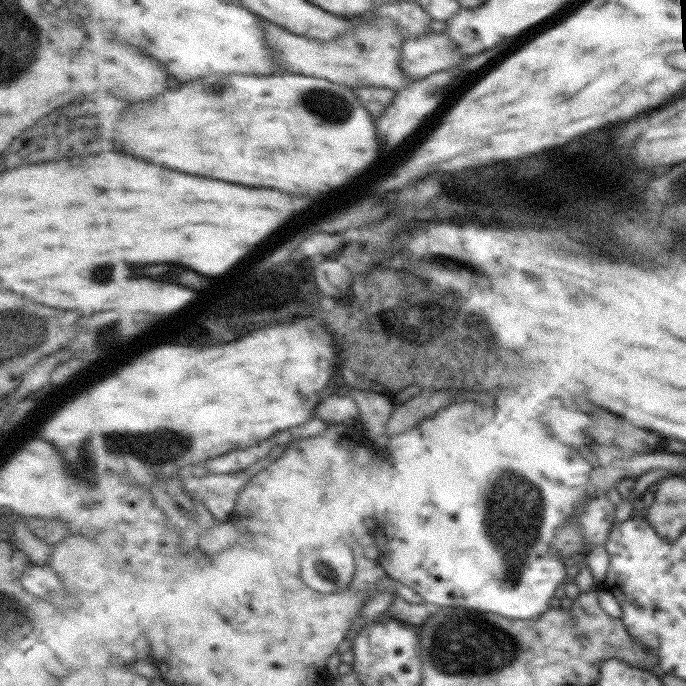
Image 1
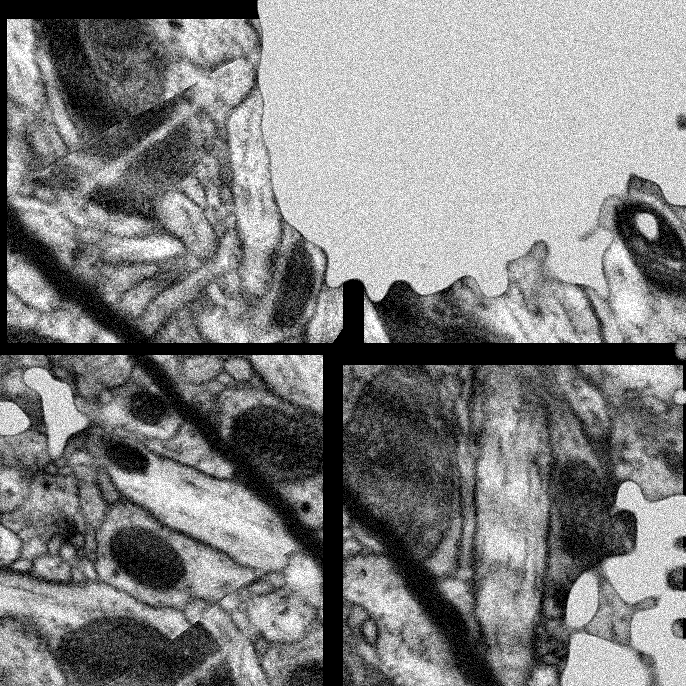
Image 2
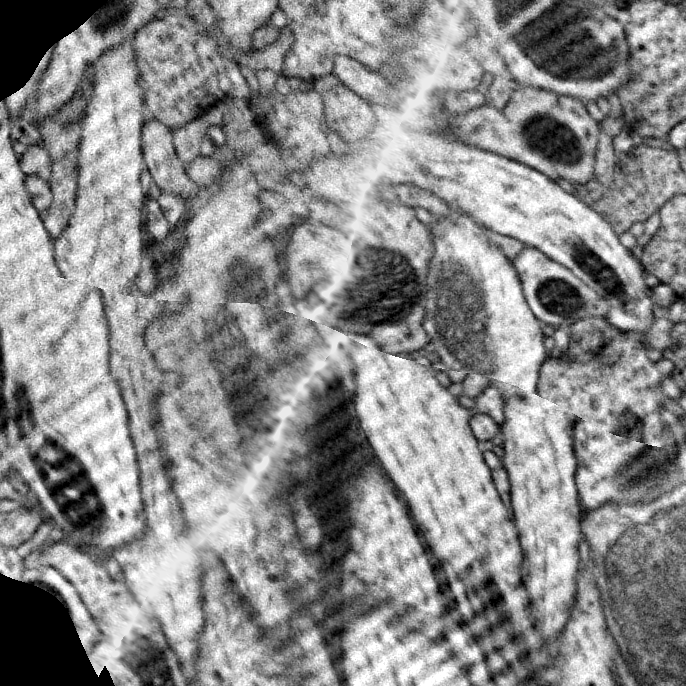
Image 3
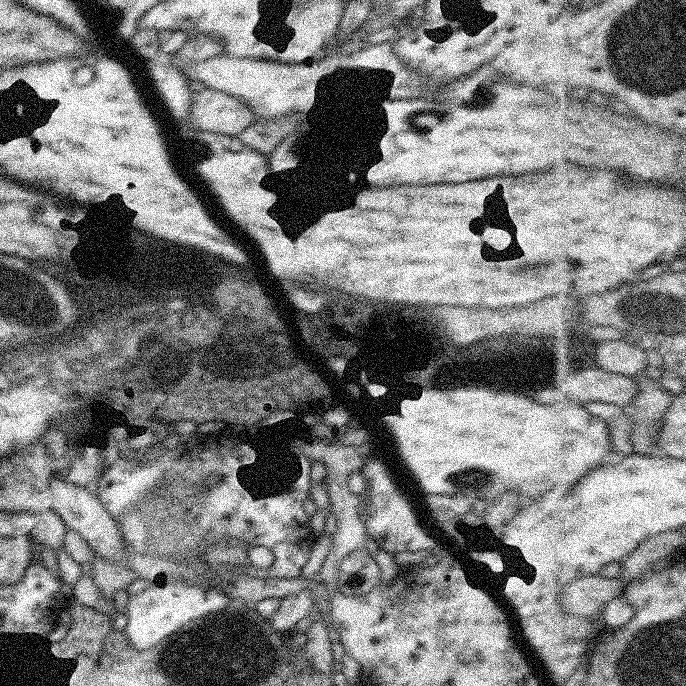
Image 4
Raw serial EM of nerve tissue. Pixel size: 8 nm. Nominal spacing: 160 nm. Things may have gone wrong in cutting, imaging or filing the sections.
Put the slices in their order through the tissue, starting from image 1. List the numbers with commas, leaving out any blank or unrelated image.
1, 4, 2, 3

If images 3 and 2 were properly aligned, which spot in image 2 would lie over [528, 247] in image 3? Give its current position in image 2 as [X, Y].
[171, 456]

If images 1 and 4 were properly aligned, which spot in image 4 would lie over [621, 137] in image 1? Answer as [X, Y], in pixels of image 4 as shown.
[19, 210]

